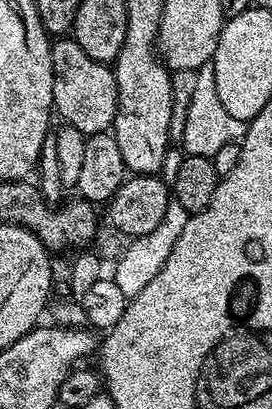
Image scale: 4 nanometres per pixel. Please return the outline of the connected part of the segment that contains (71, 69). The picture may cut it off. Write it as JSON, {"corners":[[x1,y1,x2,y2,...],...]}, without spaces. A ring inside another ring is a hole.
{"corners":[[59,38,51,46,53,66,53,108,71,128,83,132,84,137,108,131,115,123,119,95,115,73,104,61,89,58,74,38]]}

